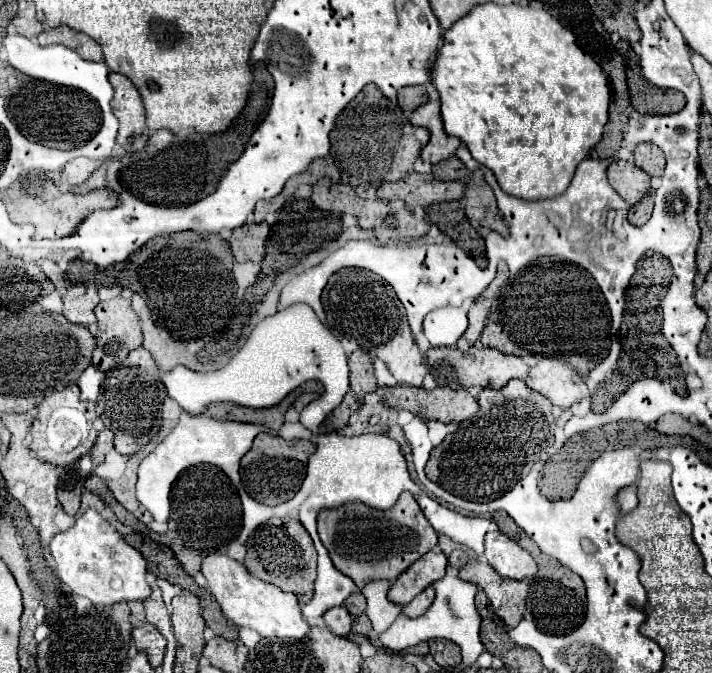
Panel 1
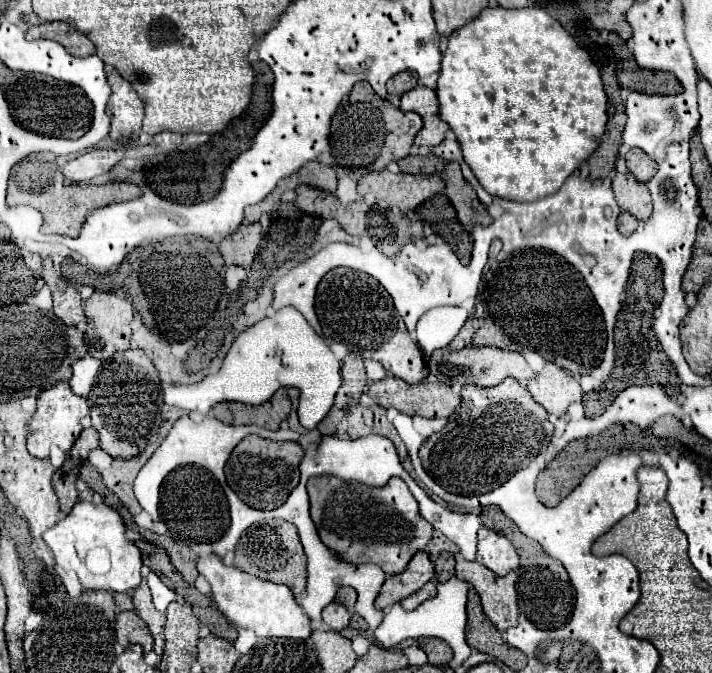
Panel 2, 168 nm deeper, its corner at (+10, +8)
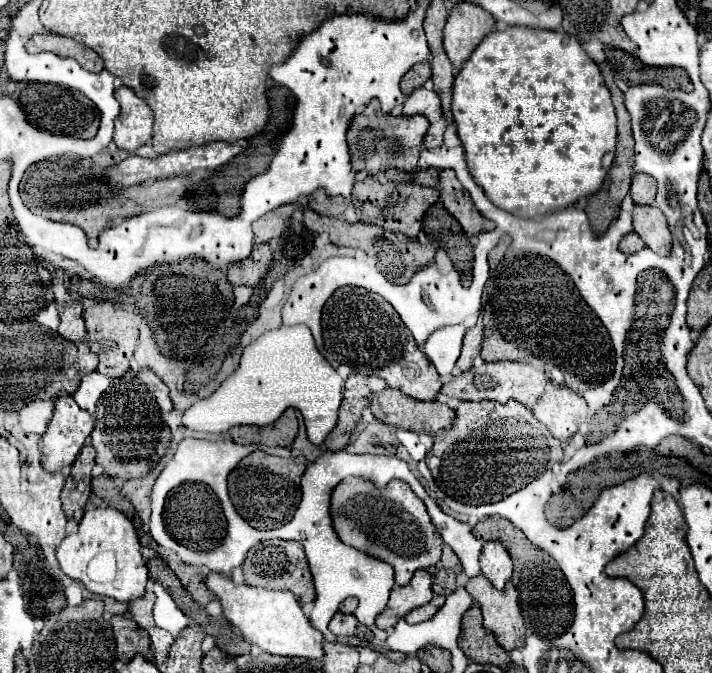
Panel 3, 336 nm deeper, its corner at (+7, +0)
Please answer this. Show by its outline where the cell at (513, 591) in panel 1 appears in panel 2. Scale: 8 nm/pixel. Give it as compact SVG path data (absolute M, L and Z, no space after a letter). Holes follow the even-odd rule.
M457 562L457 578L473 584L481 598L481 606L485 616L497 626L497 630L505 632L513 626L517 626L517 592L515 592L515 580L517 574L511 572L503 578L497 578L489 568L481 566L479 562Z

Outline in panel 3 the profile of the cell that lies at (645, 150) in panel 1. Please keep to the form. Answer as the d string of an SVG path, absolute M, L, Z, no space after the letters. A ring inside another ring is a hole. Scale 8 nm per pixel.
M634 174L630 194L636 204L652 204L656 196L656 180L648 174Z

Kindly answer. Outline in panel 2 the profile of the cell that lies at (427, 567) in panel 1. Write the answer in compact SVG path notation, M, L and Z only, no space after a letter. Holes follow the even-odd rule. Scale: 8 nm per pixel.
M417 552L401 574L395 574L393 578L385 580L381 594L375 600L375 608L385 610L391 604L401 602L403 598L421 590L433 578L433 574L433 562L429 560L427 552Z

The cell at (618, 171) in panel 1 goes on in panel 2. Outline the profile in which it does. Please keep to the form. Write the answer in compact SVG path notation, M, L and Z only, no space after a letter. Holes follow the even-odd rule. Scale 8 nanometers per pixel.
M629 172L613 178L613 192L623 212L629 212L639 222L645 222L653 212L653 202L647 184L637 182Z

